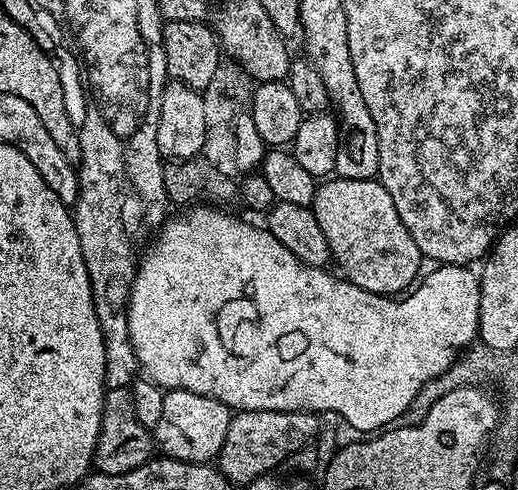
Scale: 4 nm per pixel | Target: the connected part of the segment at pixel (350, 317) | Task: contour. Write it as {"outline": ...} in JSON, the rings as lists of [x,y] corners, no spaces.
{"outline":[[[196,203],[185,208],[181,212],[184,213],[181,217],[169,216],[160,226],[154,240],[147,246],[146,252],[139,258],[136,266],[136,281],[132,285],[128,300],[130,339],[134,343],[134,351],[143,376],[161,389],[194,391],[198,395],[218,399],[233,411],[261,409],[283,413],[302,411],[317,415],[337,413],[350,428],[360,432],[357,434],[372,435],[399,422],[401,420],[399,417],[415,403],[416,396],[423,391],[424,384],[434,380],[435,377],[443,378],[456,362],[456,358],[477,340],[480,331],[478,323],[480,278],[471,268],[462,265],[440,265],[433,268],[436,270],[428,278],[425,276],[407,295],[393,299],[383,293],[366,291],[350,280],[341,279],[335,272],[328,273],[327,268],[319,269],[302,263],[302,259],[298,259],[298,255],[282,247],[282,243],[278,243],[278,239],[274,239],[274,235],[270,235],[267,228],[260,226],[259,229],[258,226],[251,225],[250,222],[243,221],[242,218],[235,217],[224,209],[227,208],[217,207],[212,203]]]}

